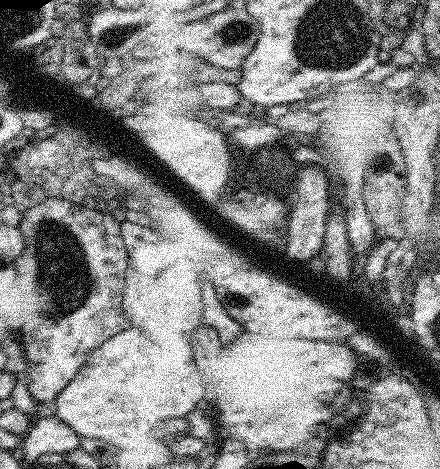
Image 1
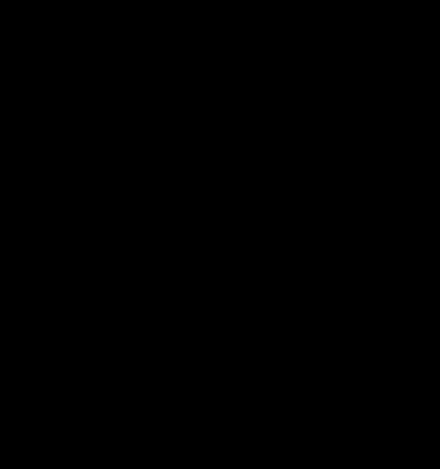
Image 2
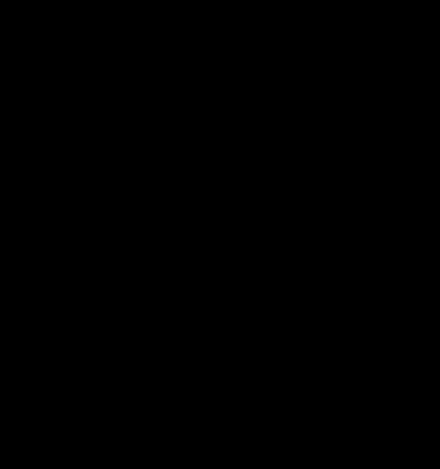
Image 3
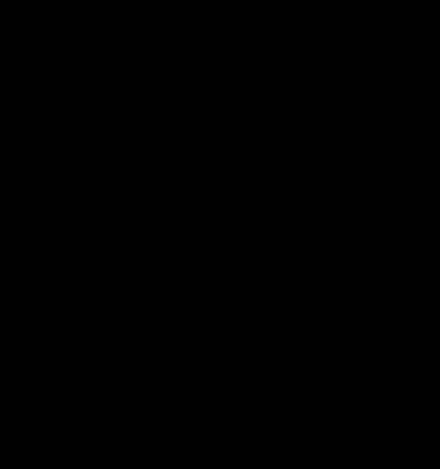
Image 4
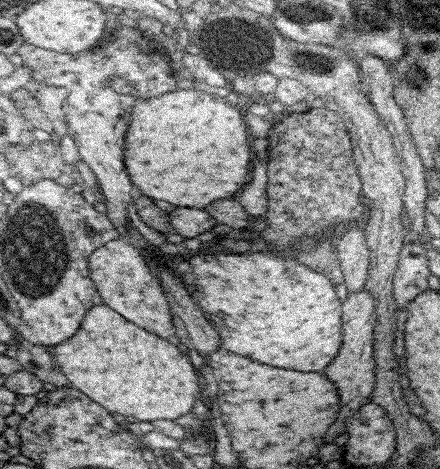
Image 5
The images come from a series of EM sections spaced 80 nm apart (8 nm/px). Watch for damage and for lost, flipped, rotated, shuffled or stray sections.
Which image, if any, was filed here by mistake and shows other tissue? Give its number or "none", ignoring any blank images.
none

